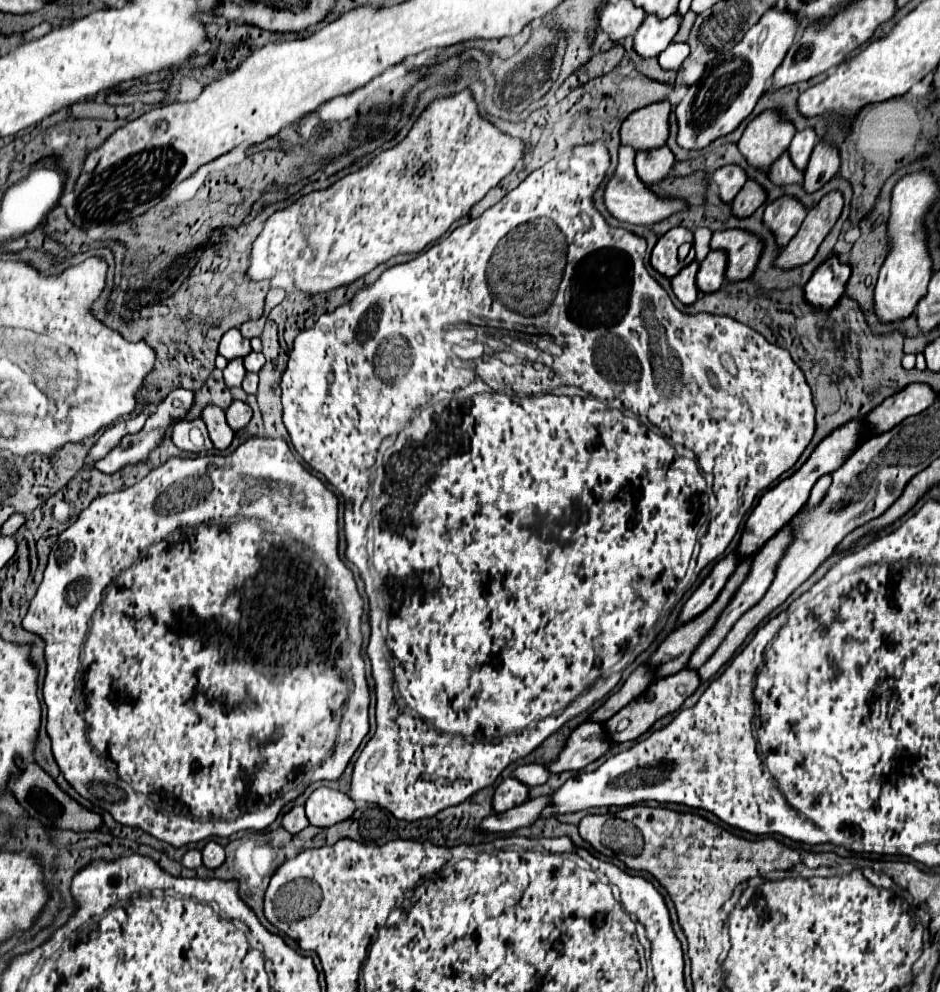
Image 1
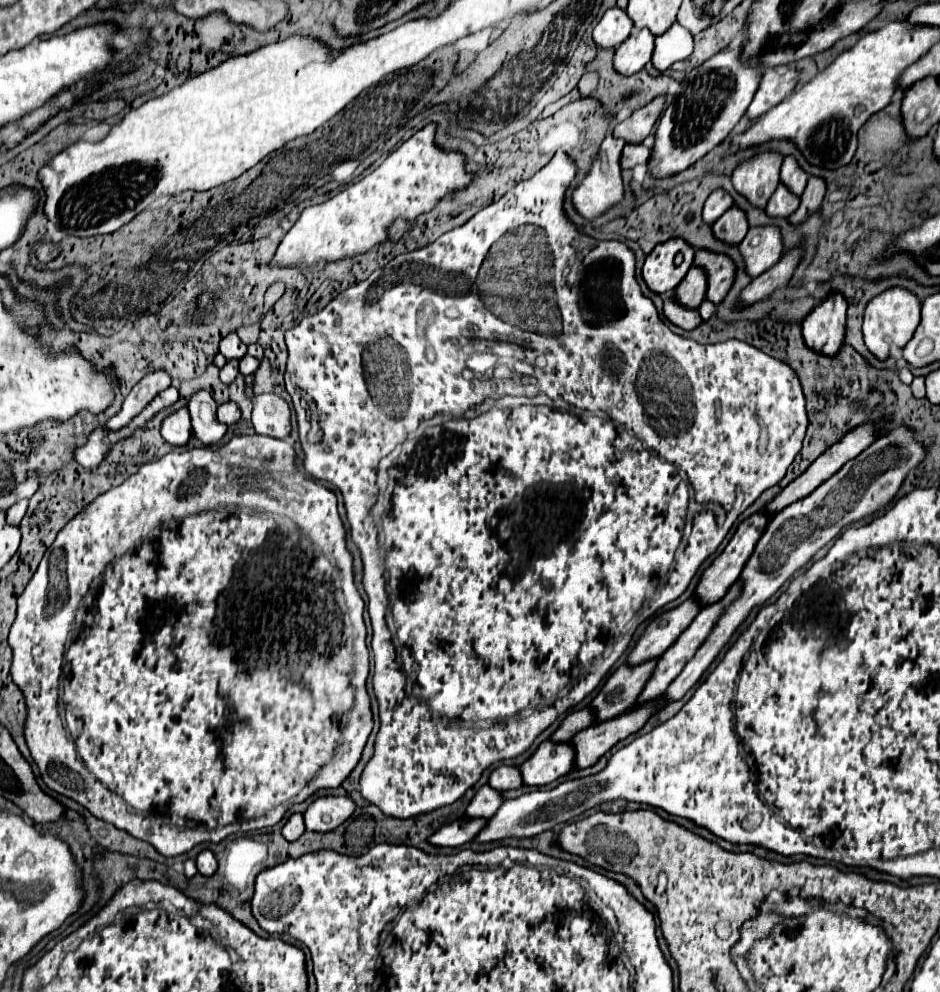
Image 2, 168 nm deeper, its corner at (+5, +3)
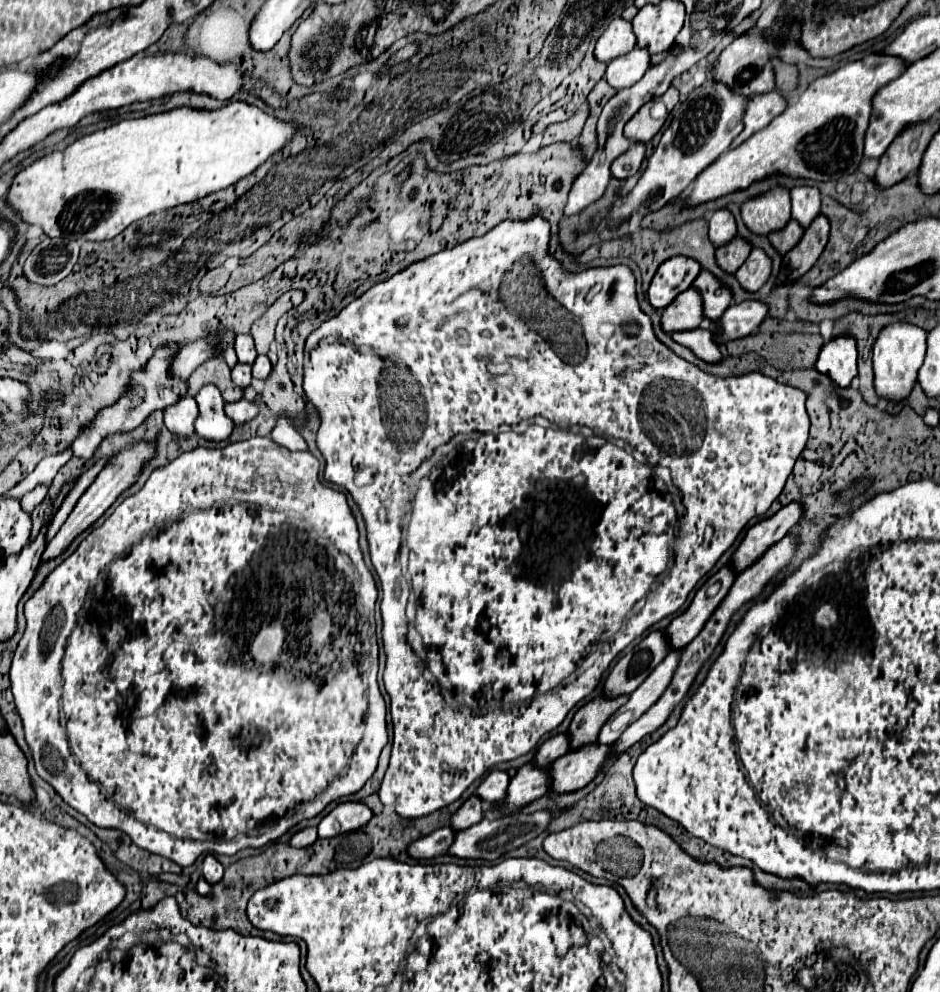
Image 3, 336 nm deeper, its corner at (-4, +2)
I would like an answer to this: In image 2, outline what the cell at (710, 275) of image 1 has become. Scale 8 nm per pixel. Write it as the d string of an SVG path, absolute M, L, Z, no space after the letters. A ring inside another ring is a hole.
M692 266L684 276L682 284L676 288L676 300L688 308L698 308L700 302L706 298L704 292L708 290L708 278L702 268Z

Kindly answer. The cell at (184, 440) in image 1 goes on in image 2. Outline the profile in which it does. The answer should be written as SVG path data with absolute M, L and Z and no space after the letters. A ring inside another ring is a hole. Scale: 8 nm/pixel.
M180 408L178 412L170 414L162 422L162 436L168 444L174 444L174 446L186 446L188 444L188 440L192 438L188 408Z

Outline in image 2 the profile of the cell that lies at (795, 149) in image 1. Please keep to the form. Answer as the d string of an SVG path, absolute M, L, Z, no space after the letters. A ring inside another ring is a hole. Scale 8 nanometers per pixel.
M784 156L784 164L782 164L780 180L790 188L790 192L794 192L794 194L800 196L802 190L804 190L804 186L806 186L808 174L800 168L800 164L796 162L794 156Z

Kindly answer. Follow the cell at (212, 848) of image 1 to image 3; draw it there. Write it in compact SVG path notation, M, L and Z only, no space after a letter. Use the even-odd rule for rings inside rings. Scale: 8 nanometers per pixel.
M207 855L203 861L203 879L215 885L217 881L221 881L221 877L223 877L223 865L213 855Z

